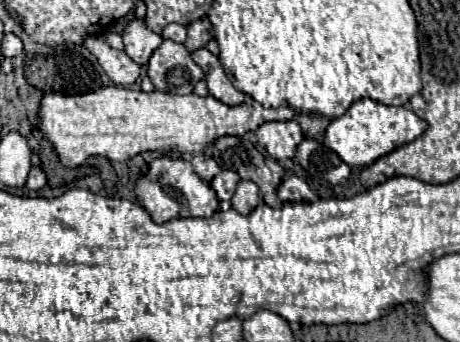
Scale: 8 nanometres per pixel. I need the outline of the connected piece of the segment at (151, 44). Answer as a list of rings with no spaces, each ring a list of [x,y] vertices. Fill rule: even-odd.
[[[137,18],[129,22],[129,26],[123,30],[123,42],[125,42],[125,52],[131,60],[135,60],[137,64],[147,64],[157,46],[161,46],[163,38],[153,30],[149,30],[145,20]]]

